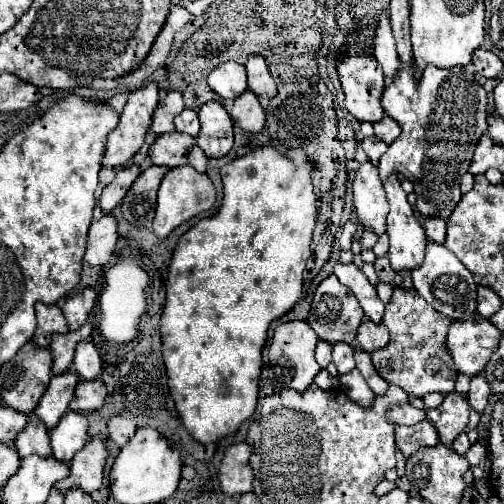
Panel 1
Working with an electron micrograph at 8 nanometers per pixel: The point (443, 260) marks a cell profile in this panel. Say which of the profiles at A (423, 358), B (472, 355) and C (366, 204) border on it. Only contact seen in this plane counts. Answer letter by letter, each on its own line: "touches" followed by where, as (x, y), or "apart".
A: touches (431, 306)
B: touches (464, 317)
C: apart

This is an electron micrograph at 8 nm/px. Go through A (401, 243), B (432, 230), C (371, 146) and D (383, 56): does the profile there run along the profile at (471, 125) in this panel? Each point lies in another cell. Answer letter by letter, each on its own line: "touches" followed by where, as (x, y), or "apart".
A: touches (389, 176)
B: touches (436, 217)
C: touches (382, 155)
D: touches (396, 74)

